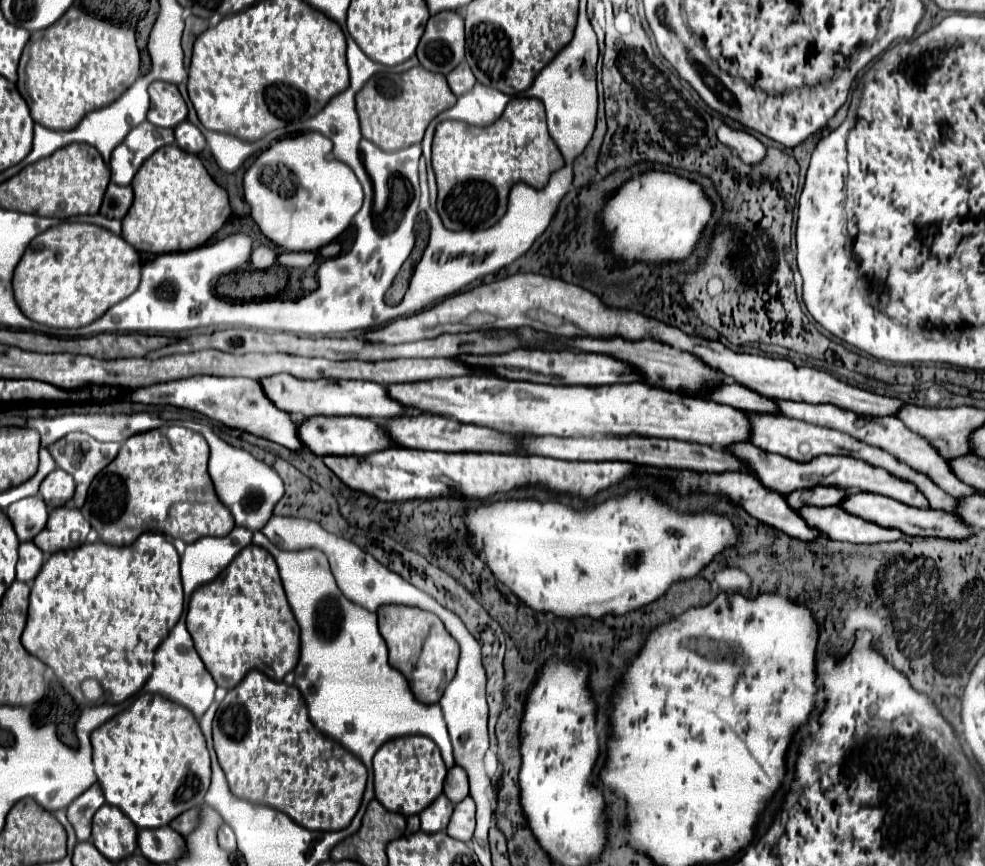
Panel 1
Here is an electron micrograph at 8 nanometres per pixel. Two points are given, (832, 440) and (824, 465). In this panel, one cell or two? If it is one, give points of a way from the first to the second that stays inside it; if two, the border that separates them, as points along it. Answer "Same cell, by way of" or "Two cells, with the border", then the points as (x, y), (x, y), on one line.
Two cells, with the border (772, 452), (797, 462), (810, 462), (813, 458), (822, 455), (852, 456), (853, 458), (863, 459), (863, 462), (871, 463), (873, 466), (881, 467)

